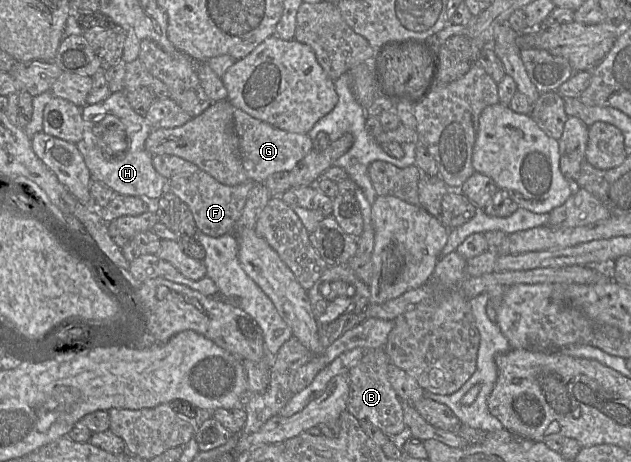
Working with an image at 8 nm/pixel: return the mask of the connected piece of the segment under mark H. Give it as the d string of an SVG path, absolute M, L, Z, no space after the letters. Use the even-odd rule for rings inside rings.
M125 91L111 93L103 102L82 107L84 120L83 138L76 144L93 180L110 187L116 194L138 196L152 204L168 190L168 180L153 167L153 156L145 149L145 142L153 128L145 117L130 106ZM112 123L123 124L126 132L126 148L123 152L113 152L104 143L104 132Z

